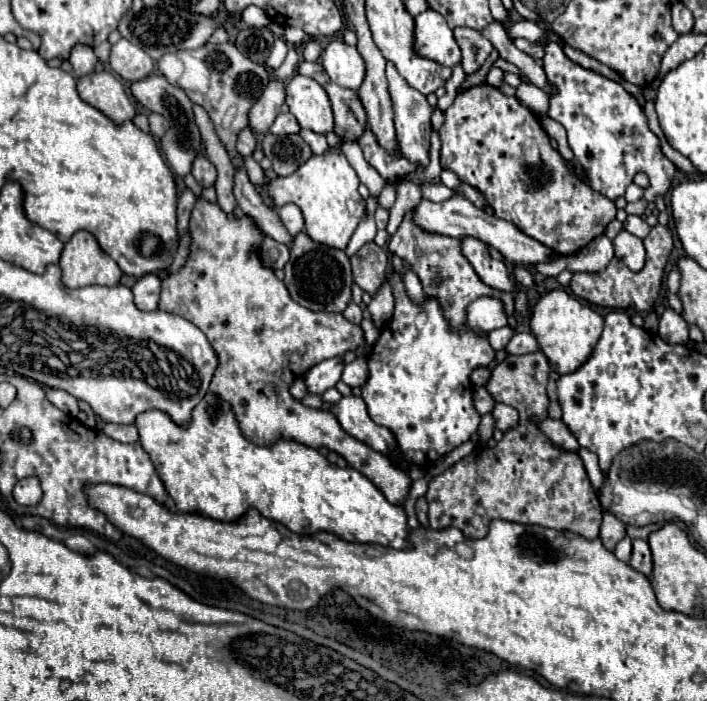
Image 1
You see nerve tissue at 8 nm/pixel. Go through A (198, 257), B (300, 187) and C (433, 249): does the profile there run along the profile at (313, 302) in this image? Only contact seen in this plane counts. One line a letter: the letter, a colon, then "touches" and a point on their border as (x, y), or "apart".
A: touches (302, 305)
B: touches (322, 243)
C: apart

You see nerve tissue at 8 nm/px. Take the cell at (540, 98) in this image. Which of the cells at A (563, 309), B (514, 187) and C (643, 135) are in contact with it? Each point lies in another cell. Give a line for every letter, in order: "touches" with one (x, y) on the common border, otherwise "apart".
A: apart
B: touches (527, 107)
C: touches (548, 107)

